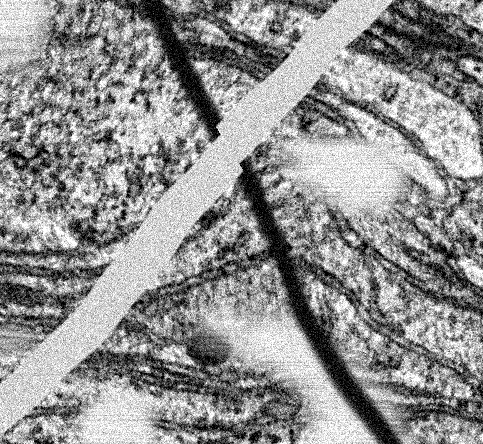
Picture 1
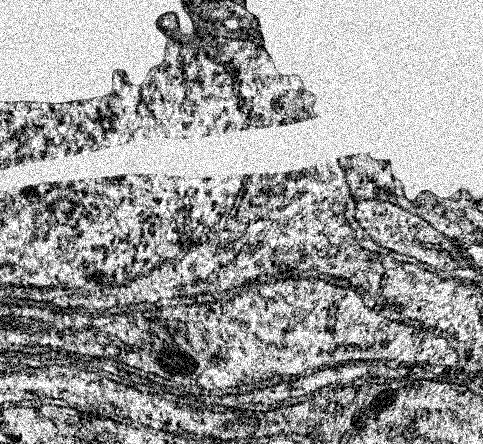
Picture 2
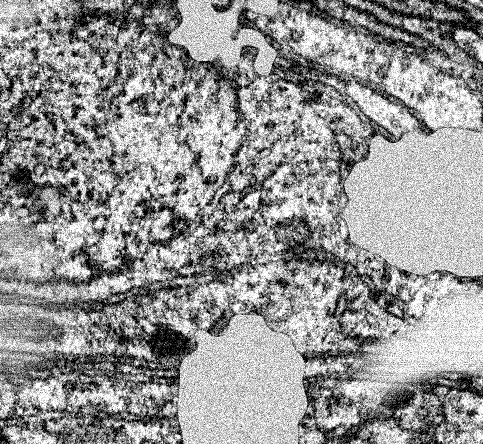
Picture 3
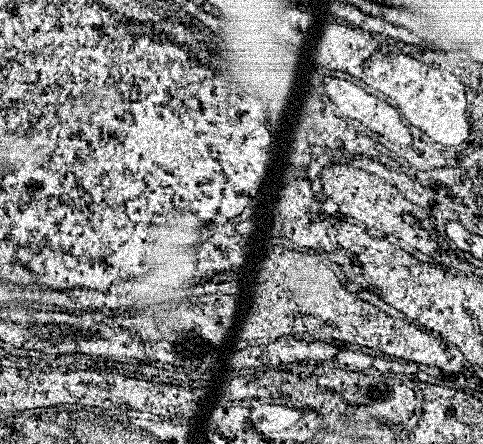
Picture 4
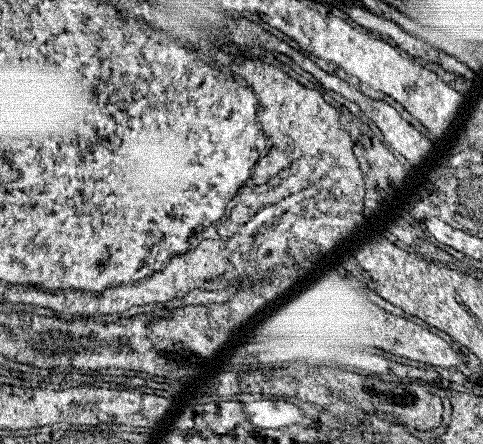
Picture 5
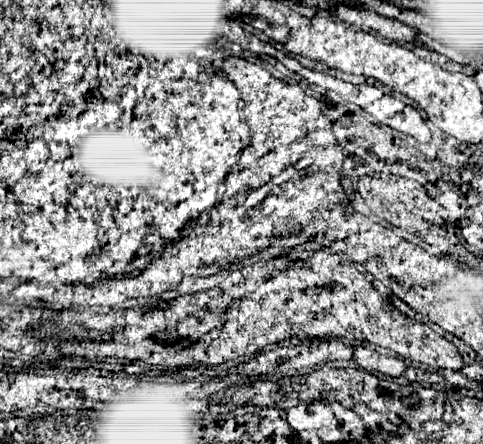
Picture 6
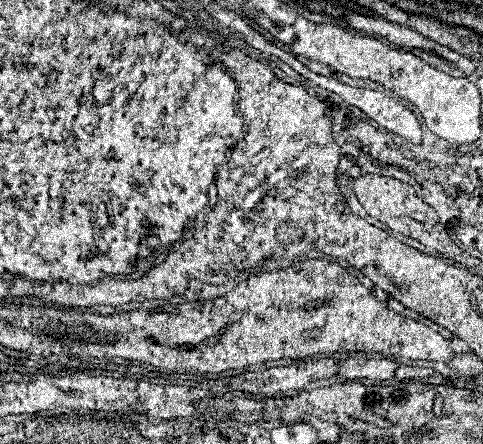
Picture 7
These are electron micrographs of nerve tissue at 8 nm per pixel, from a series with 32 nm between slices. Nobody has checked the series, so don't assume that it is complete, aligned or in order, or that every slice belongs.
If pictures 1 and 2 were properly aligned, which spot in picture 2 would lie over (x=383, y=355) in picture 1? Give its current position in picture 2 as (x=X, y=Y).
(x=380, y=334)

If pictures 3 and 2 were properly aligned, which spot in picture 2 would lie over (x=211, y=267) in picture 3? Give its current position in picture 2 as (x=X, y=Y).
(x=214, y=289)

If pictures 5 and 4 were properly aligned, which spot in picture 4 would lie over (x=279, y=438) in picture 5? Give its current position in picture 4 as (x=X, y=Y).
(x=285, y=440)

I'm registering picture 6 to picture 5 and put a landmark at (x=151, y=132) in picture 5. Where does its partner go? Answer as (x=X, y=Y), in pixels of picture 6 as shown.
(x=142, y=120)

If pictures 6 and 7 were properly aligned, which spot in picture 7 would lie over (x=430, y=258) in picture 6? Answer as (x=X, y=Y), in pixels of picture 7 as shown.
(x=426, y=258)

